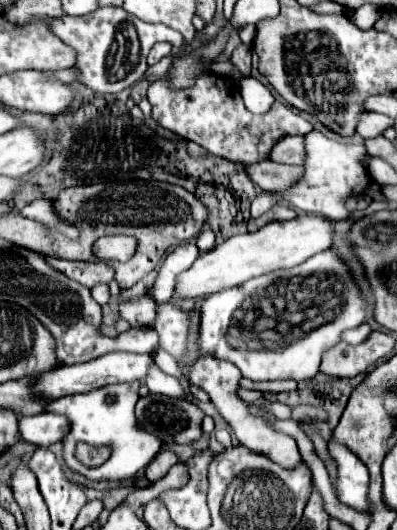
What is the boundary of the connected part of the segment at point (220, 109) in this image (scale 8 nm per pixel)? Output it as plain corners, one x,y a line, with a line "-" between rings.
213,72
199,74
197,82
183,90
173,90
167,80
155,80
149,84
147,98
153,106
151,118
159,126
183,136
185,140
197,142
209,154
221,156
229,162
239,162
243,166
269,160
269,152
277,140
295,134
303,136
313,130
311,122
291,112
291,108
281,102
275,102
265,114
249,112
241,100
237,84

